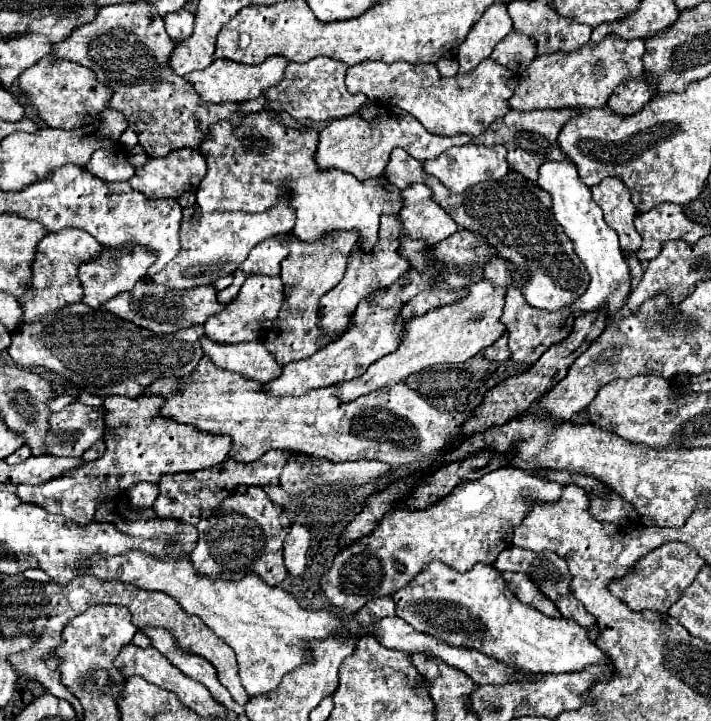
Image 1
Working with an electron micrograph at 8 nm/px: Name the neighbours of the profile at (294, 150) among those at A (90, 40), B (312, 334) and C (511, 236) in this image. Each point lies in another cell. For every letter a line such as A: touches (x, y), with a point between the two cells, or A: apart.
A: touches (222, 121)
B: touches (326, 234)
C: touches (391, 182)

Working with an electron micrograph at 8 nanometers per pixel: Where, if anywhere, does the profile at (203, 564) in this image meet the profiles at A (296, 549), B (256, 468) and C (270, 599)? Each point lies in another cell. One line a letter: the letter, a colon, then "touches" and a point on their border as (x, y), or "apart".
A: touches (282, 552)
B: touches (267, 495)
C: touches (230, 579)

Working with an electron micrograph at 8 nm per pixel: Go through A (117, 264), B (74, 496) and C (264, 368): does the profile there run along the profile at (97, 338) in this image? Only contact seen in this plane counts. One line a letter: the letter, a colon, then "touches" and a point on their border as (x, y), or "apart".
A: touches (90, 306)
B: touches (122, 395)
C: touches (201, 345)

